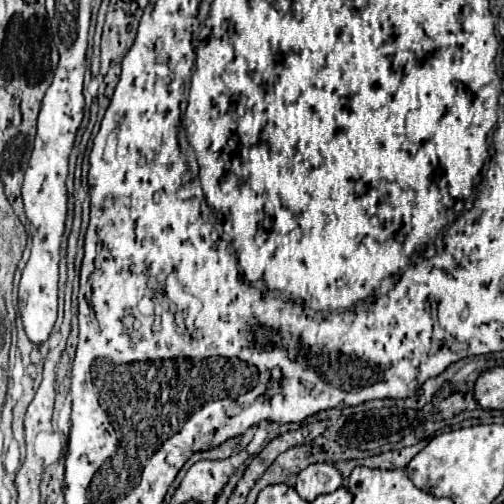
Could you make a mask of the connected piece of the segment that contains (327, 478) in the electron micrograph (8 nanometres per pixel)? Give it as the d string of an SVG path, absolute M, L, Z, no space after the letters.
M321 463L303 469L297 475L295 489L303 499L313 501L319 495L337 491L341 485L343 485L343 475L331 463Z

